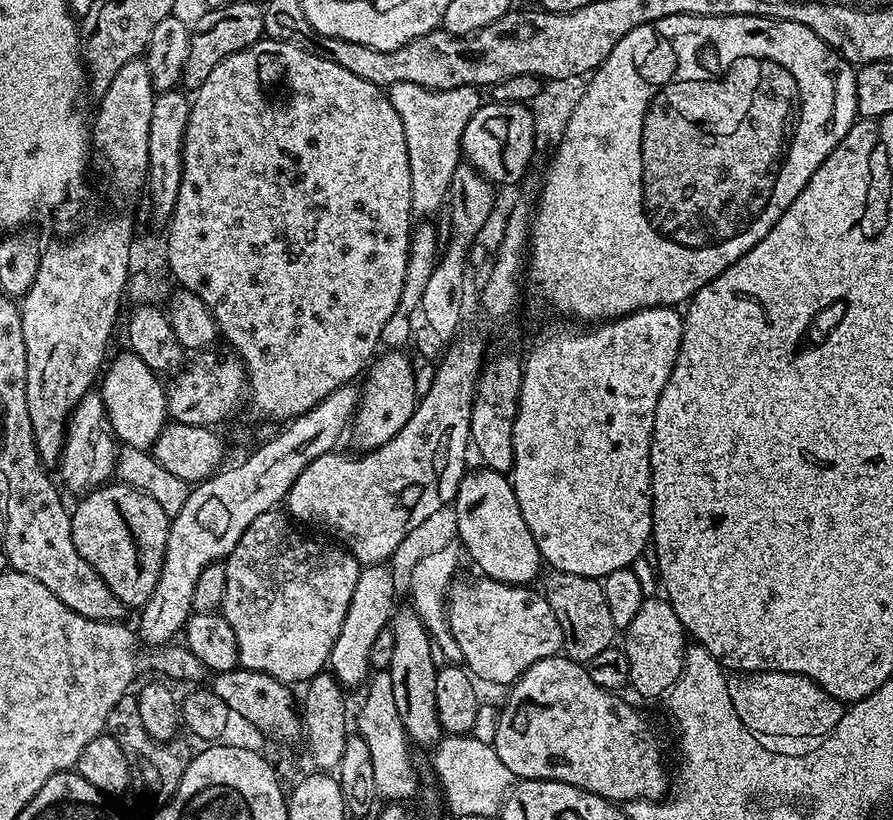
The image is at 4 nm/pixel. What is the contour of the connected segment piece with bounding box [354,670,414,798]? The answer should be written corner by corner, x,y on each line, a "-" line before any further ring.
373,671
367,681
367,688
364,705
361,706
357,716
355,713
354,724
355,727
356,724
360,727
357,729
359,735
363,736
366,746
370,746
370,762
374,762
374,786
377,797
411,797
408,785
408,765
414,762
414,758
413,755
408,754
410,741
404,735
402,718
398,718
398,706
394,706
394,686
390,686
388,671

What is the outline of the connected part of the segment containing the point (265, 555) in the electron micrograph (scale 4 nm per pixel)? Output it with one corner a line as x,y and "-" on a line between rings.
273,510
260,514
250,526
246,527
245,533
239,538
238,544
229,553
224,564
226,594
222,605
222,615
226,618
226,622
230,622
230,626
234,626
234,638
238,638
239,667
249,668
262,674
270,674
275,680
281,680
282,683
289,686
303,685
305,682
313,680
320,672
325,671
326,665
332,658
332,647
338,638
338,630
342,630
346,610
350,610
350,598
354,594
354,586
358,582
358,574
362,567
360,561
355,560
351,552
339,543
323,544
320,540
311,540
310,537
303,536
299,530
301,531
283,511

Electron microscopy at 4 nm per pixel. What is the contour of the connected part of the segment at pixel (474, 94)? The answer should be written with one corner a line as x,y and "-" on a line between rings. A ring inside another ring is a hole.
400,82
391,85
388,97
394,110
402,119
406,134
407,156
410,162
411,208
418,216
430,216
447,201
452,176
459,167
462,153
460,142
467,122
482,103
481,92
475,85
452,87
450,90
433,91
417,83

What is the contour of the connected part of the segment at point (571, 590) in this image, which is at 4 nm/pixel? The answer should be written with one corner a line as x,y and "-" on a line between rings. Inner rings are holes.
555,570
543,577
544,589
542,595
554,610
554,617
558,618
558,625
562,628
564,639
563,655
575,664
587,666
590,658
602,654
602,650
613,647
618,630
610,618
610,609
606,607
604,585
595,576
582,574
566,574

